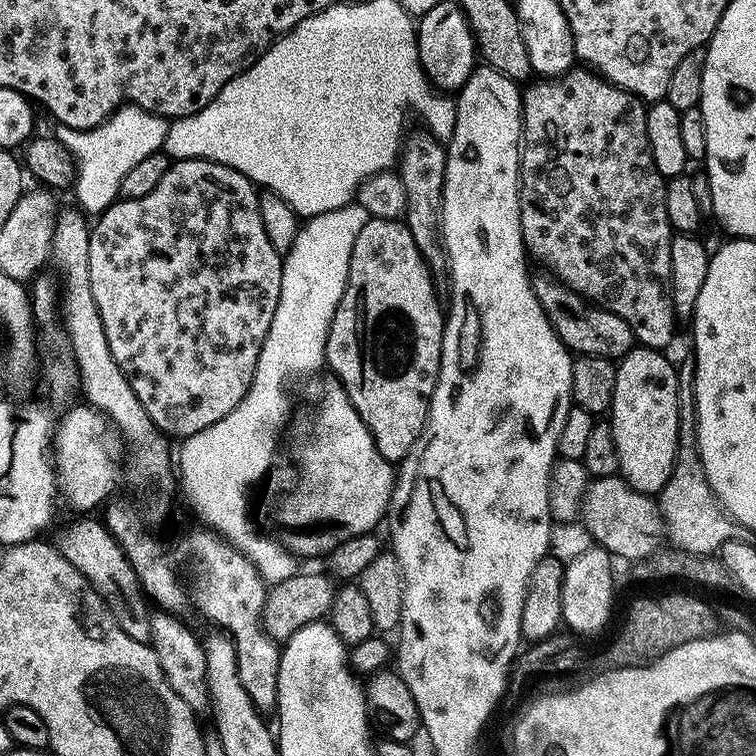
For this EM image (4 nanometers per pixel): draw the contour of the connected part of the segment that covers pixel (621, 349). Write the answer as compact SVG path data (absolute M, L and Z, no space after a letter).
M544 276L535 277L536 297L548 315L552 329L568 349L582 356L601 356L613 362L619 361L621 356L631 350L634 346L632 327L622 318L618 318L618 314L585 300L559 280Z

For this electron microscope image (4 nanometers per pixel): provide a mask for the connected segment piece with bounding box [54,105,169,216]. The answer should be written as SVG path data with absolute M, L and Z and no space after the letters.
M121 105L103 123L90 130L74 130L73 127L68 127L65 124L57 125L54 130L56 140L62 142L76 160L77 175L74 193L76 192L76 198L81 204L79 207L87 215L98 216L110 204L115 203L119 197L122 178L139 162L148 158L150 154L163 149L168 134L168 126L169 121L165 117L154 115L152 112L148 112L136 105Z

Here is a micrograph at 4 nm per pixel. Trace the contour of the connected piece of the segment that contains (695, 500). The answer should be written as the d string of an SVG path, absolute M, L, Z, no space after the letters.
M688 352L678 362L678 414L679 414L679 450L675 470L663 488L661 494L667 535L679 551L693 552L696 556L711 556L719 553L724 545L733 539L738 525L716 498L716 492L710 487L705 474L704 464L700 460L700 448L697 446L696 418L696 355Z

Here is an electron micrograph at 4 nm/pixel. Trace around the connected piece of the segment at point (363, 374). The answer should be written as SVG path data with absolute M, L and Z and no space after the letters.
M374 216L368 219L366 226L362 226L362 230L358 230L358 238L354 238L354 250L350 254L348 284L345 286L342 298L338 302L338 310L330 322L324 358L327 367L329 369L332 367L331 375L340 381L340 384L344 387L346 394L350 398L350 402L354 406L354 410L358 410L362 422L366 422L366 426L370 430L370 434L374 438L378 450L389 462L406 459L411 454L412 447L416 443L418 443L417 445L421 443L422 437L426 432L428 404L432 400L432 392L435 390L436 382L440 378L442 338L444 337L444 322L446 319L446 312L442 307L442 300L440 304L439 298L436 297L435 286L437 287L434 283L432 271L429 270L428 263L424 260L424 255L420 253L418 246L414 242L414 234L410 234L408 225L403 219L387 220L386 218Z

